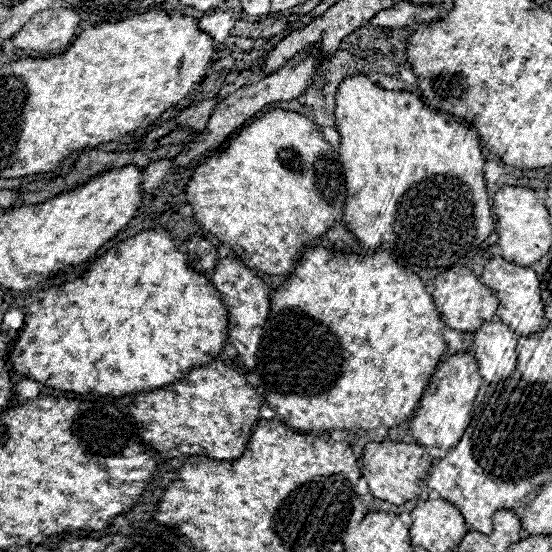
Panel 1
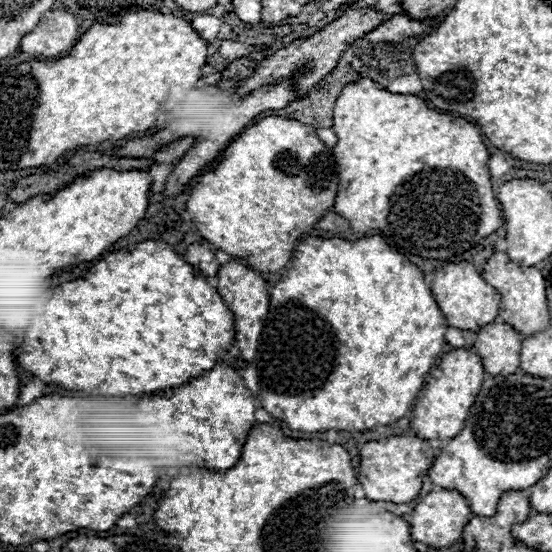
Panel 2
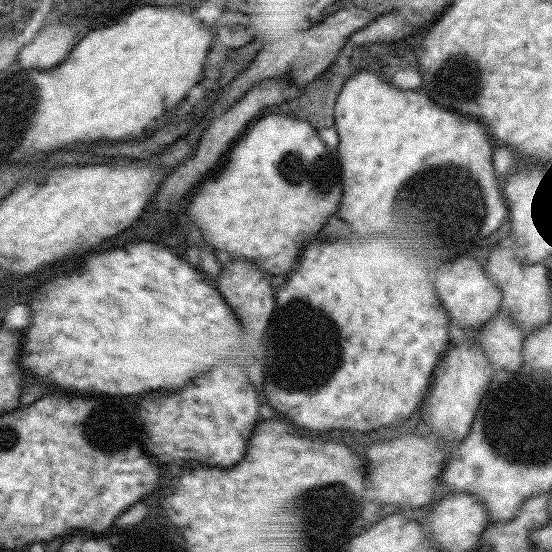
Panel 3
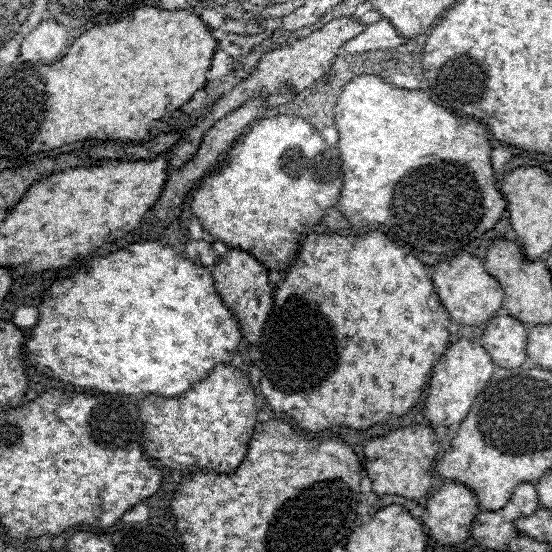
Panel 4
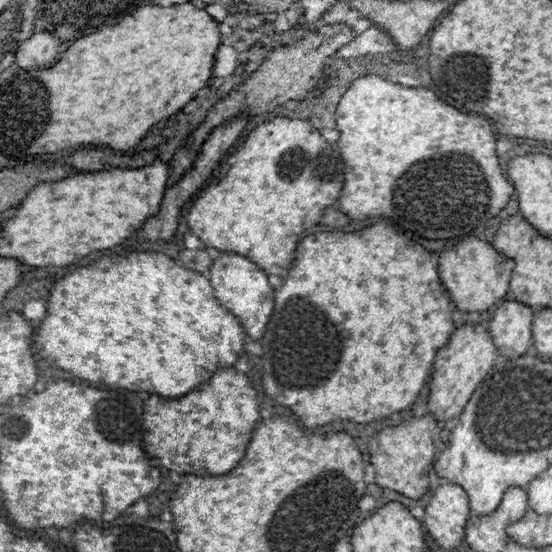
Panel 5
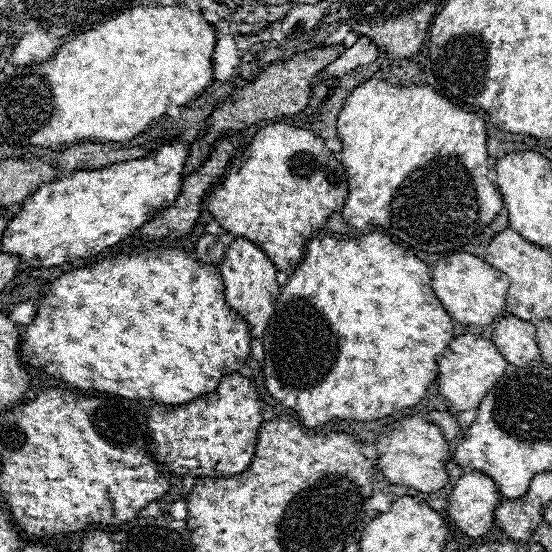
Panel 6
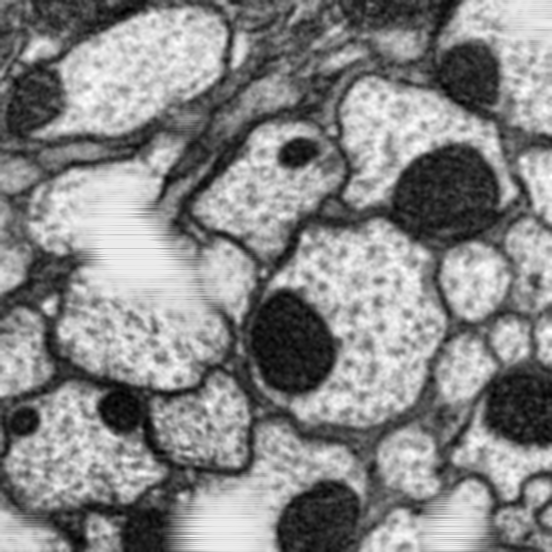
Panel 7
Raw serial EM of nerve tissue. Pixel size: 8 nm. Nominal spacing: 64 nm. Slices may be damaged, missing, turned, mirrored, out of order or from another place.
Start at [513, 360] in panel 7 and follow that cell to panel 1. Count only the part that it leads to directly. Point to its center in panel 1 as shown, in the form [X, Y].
[495, 346]

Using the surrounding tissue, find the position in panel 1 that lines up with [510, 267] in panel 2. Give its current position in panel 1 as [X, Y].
[506, 265]

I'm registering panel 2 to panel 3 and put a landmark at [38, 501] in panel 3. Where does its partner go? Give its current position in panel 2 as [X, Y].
[43, 497]

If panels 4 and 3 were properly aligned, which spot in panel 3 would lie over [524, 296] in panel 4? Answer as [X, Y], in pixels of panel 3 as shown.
[524, 295]

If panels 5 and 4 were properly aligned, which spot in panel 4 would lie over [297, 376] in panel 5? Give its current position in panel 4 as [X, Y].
[295, 377]

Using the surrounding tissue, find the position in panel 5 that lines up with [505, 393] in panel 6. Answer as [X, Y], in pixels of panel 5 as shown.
[493, 387]

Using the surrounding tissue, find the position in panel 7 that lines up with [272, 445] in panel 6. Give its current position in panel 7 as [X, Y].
[266, 446]

